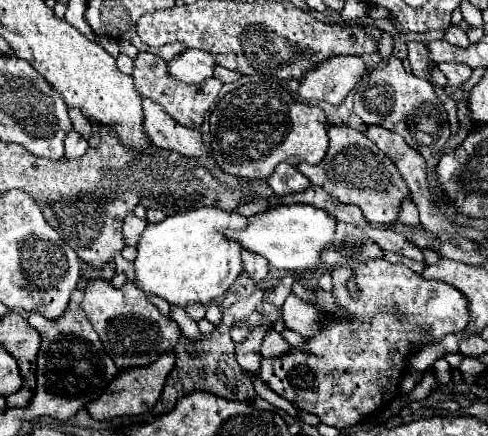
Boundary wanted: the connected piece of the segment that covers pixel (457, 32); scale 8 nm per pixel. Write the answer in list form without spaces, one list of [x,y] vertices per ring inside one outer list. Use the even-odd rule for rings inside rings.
[[[450,26],[446,30],[446,34],[444,34],[444,40],[450,42],[450,44],[454,44],[454,46],[460,46],[460,48],[466,48],[470,44],[466,32],[462,28],[458,28],[458,26]]]

